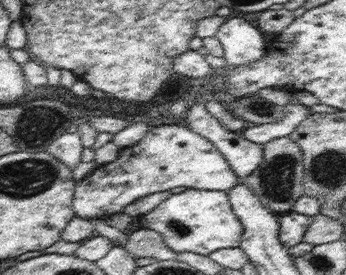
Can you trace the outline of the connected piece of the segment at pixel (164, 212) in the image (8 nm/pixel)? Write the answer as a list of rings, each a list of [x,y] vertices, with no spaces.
[[[188,188],[182,193],[170,195],[158,207],[143,216],[147,229],[158,232],[172,251],[191,251],[209,256],[213,251],[238,247],[244,233],[242,223],[232,210],[227,193]]]

